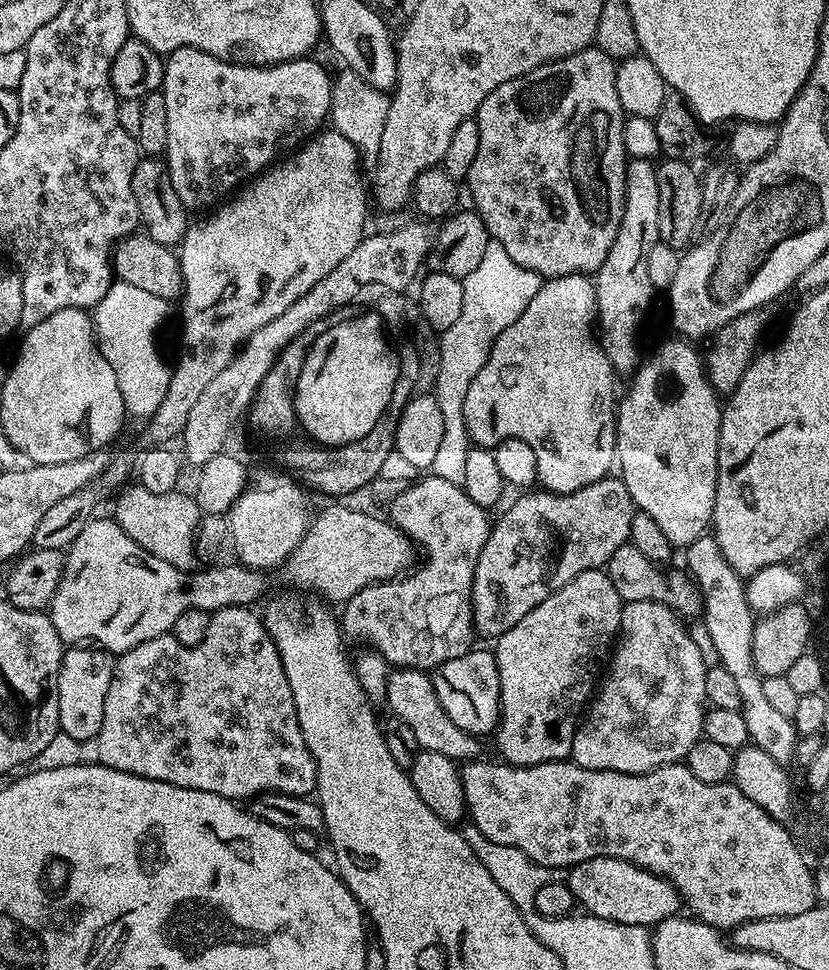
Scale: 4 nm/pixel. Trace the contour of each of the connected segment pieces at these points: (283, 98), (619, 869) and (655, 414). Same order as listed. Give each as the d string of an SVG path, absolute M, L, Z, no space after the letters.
M179 48L167 53L162 85L166 98L166 163L170 182L174 182L174 191L178 198L182 198L185 208L207 209L223 201L233 190L263 172L281 154L295 149L325 127L332 111L333 77L312 59L257 66L251 62L233 62L211 56L197 48Z
M609 856L578 862L567 869L566 883L570 886L577 905L587 915L635 928L651 929L666 918L677 915L682 908L676 888L666 877L656 876L637 864Z
M675 338L660 344L652 353L643 357L642 363L636 371L631 373L628 384L628 393L621 395L616 409L616 458L618 476L624 480L627 490L633 498L635 507L641 512L650 514L654 523L660 527L670 538L670 542L677 549L687 549L698 538L702 538L709 531L712 515L714 514L714 502L716 501L716 483L718 482L718 438L720 437L720 417L722 415L722 400L712 383L708 381L708 369L705 361L695 352L693 345L687 339Z

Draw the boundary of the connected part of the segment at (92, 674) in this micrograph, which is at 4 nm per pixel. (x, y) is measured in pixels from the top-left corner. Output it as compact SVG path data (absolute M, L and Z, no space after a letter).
M72 646L65 651L58 674L60 731L81 742L95 741L96 735L102 730L106 690L110 690L115 669L113 653L99 646Z

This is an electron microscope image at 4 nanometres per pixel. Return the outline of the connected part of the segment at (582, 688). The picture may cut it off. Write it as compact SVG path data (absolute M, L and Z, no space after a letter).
M588 569L552 592L517 625L495 637L494 655L500 678L500 723L494 739L504 755L501 756L503 763L514 764L517 768L529 768L535 764L549 764L571 757L574 734L582 713L593 699L602 665L609 659L610 649L620 631L621 607L622 601L618 591L614 590L607 571Z

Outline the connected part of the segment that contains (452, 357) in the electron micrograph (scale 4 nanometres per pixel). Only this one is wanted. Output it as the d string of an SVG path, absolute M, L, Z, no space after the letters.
M489 239L482 263L462 279L462 314L445 332L439 333L440 365L434 395L438 408L442 410L442 443L438 445L430 469L431 475L458 485L463 485L466 478L466 454L470 447L470 429L464 417L466 390L470 390L470 382L474 382L478 370L486 366L486 358L498 334L522 318L522 310L530 306L542 283L537 272L526 270L514 262L514 258L506 254L505 247L494 239Z

